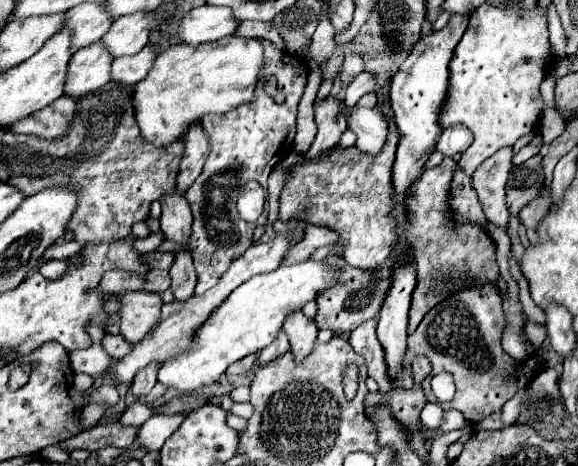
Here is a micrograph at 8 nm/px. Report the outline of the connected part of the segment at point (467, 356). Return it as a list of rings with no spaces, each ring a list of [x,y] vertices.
[[[493,285],[463,289],[457,295],[451,295],[433,307],[413,331],[413,335],[407,337],[407,351],[403,355],[405,367],[395,375],[395,385],[411,389],[413,379],[409,361],[413,355],[425,355],[433,365],[431,375],[423,381],[423,393],[427,401],[437,401],[429,387],[431,377],[439,371],[447,371],[455,377],[457,393],[453,401],[443,403],[443,409],[457,409],[469,423],[479,423],[493,411],[501,409],[525,383],[535,379],[543,369],[543,351],[537,351],[535,347],[529,349],[525,363],[515,363],[515,359],[505,355],[501,349],[503,329],[505,315],[501,309],[501,297]]]

